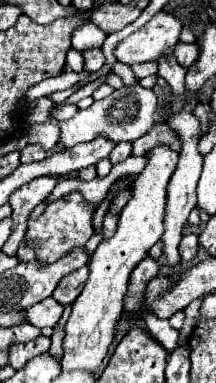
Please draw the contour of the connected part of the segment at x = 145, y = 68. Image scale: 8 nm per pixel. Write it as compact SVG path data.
M150 61L150 63L136 63L132 65L132 71L136 75L136 79L144 79L148 75L154 75L158 71L158 63L156 61Z

